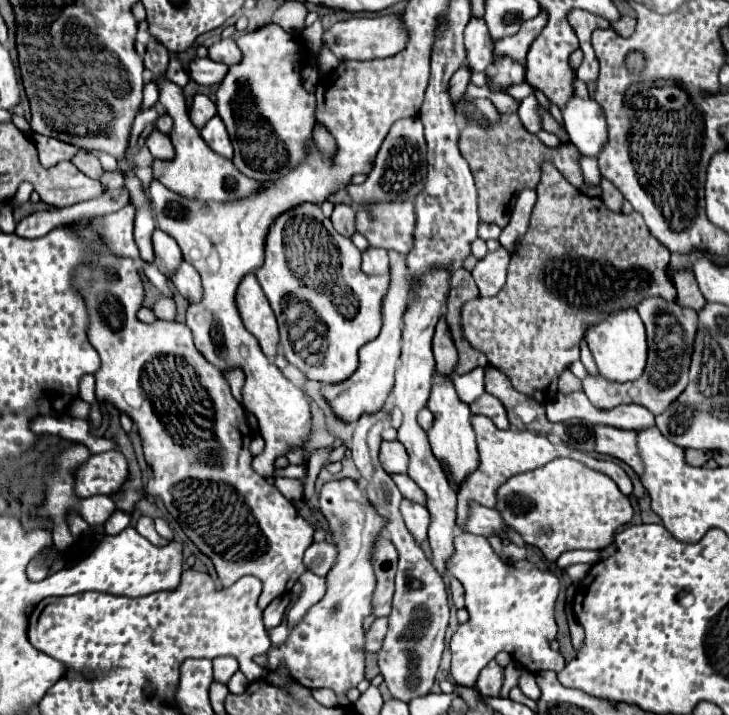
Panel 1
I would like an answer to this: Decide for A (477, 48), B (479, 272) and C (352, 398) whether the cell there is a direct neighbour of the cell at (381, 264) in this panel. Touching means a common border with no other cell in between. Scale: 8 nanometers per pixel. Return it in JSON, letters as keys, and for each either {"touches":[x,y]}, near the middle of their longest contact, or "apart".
{"A":"apart","B":"apart","C":{"touches":[388,261]}}

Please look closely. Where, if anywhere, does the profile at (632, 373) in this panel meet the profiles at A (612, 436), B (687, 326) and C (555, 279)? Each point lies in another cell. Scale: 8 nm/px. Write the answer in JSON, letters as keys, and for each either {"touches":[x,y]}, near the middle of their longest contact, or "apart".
{"A":"apart","B":{"touches":[647,354]},"C":{"touches":[606,318]}}

